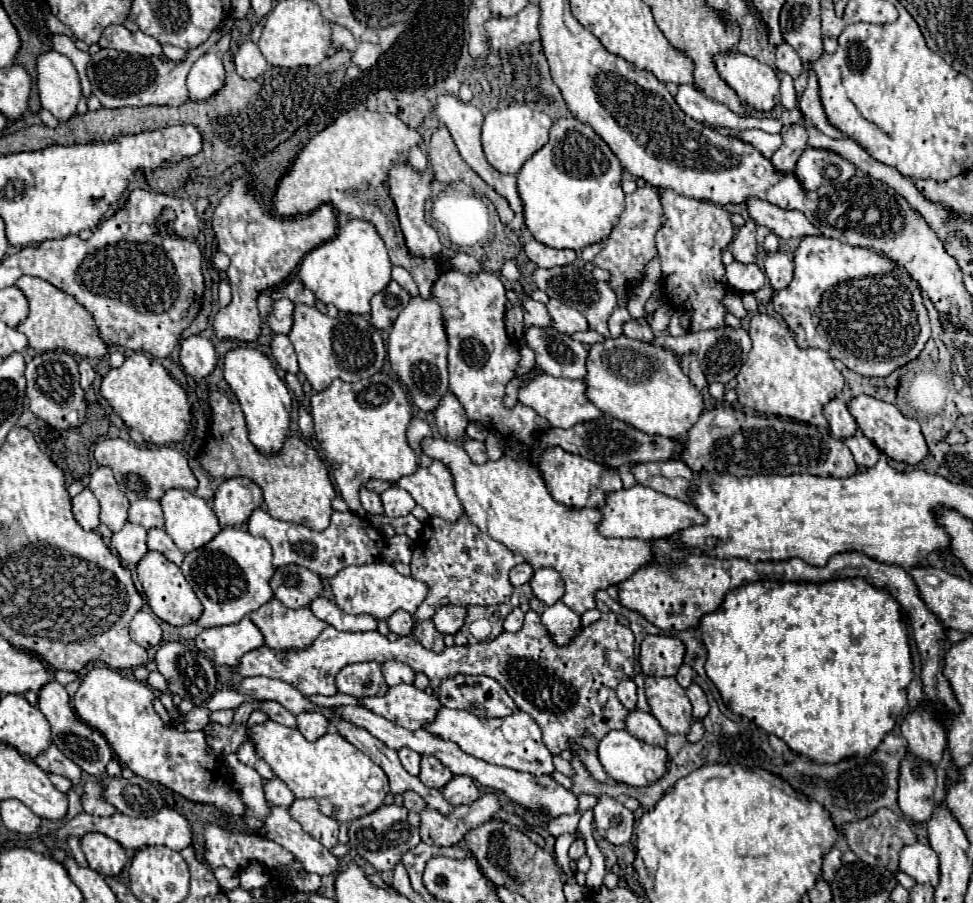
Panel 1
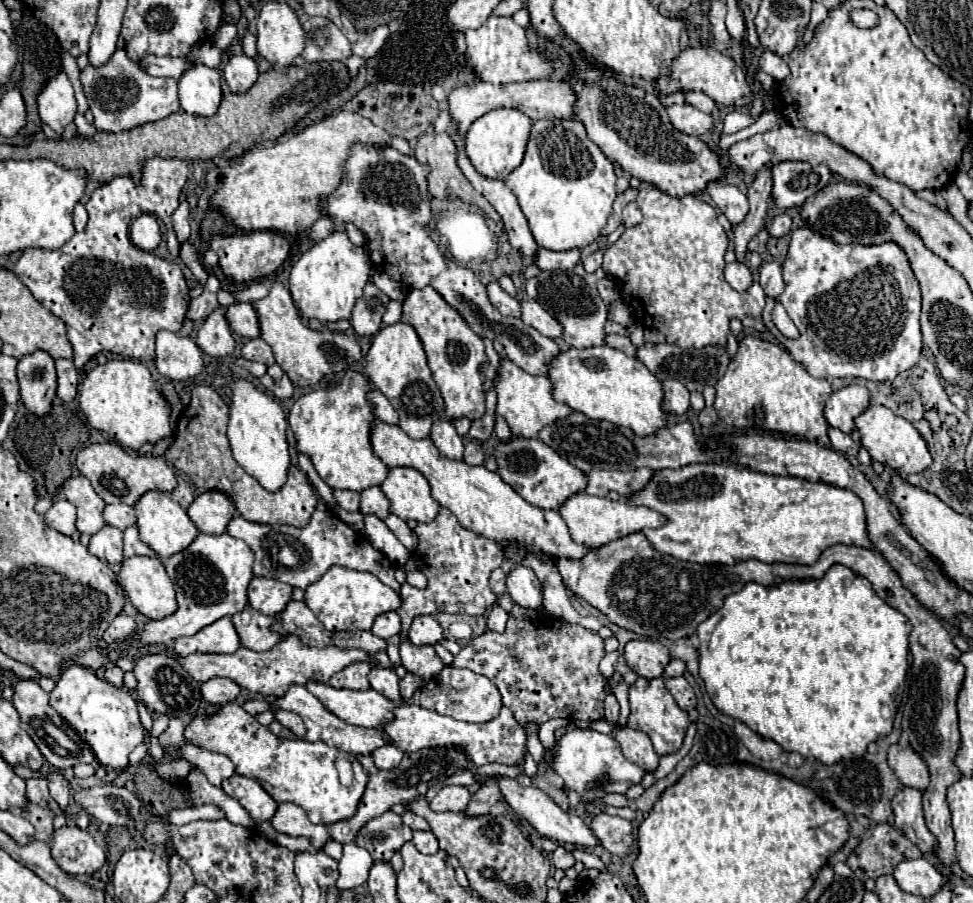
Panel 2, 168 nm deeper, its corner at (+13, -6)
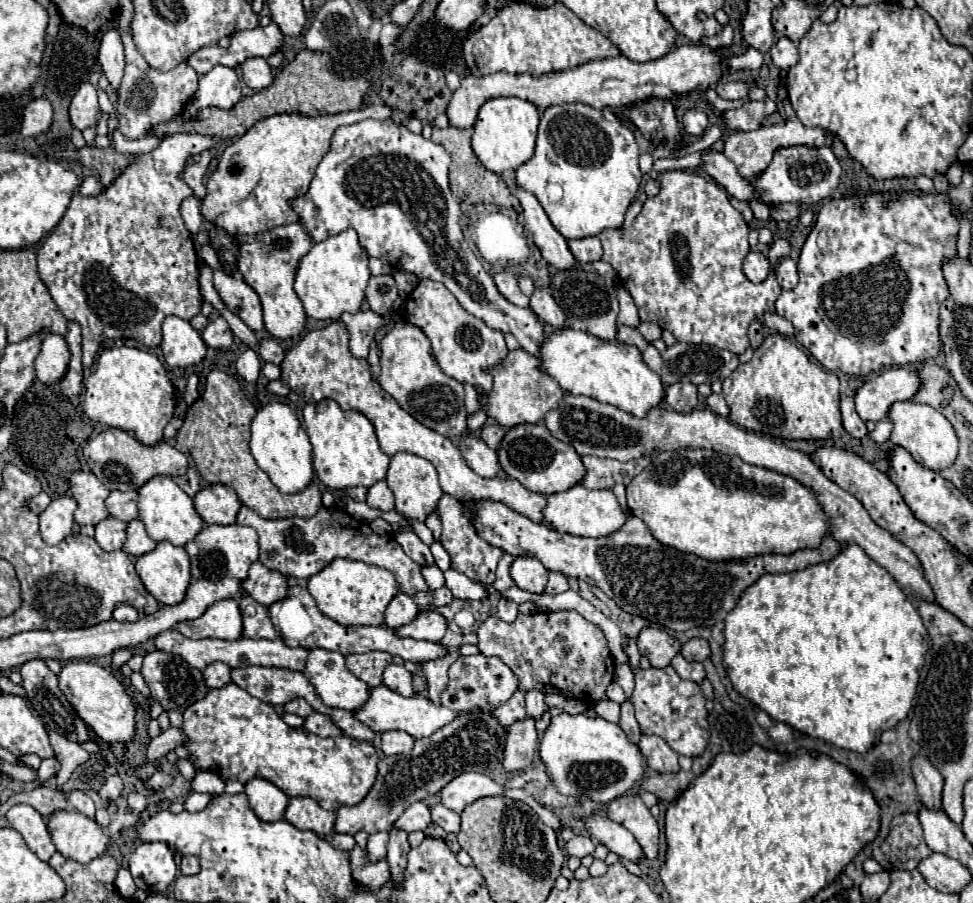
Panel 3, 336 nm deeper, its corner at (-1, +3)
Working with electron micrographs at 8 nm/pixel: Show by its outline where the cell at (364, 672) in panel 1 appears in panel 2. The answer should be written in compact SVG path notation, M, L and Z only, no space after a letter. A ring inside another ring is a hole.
M354 662L350 666L346 666L344 670L336 672L328 684L334 688L352 688L352 690L368 690L368 672L370 672L372 664L370 662Z

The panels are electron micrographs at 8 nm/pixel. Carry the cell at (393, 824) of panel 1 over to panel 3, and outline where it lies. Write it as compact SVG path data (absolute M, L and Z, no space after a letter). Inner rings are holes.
M418 801L418 803L412 803L404 809L404 813L396 819L394 829L402 829L406 833L412 833L412 831L424 831L430 823L432 823L430 809L422 801Z

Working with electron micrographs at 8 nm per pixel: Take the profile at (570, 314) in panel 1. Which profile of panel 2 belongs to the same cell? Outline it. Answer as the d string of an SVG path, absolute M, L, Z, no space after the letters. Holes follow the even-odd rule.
M524 300L522 302L522 322L536 328L542 336L546 338L560 338L562 336L562 326L534 300Z

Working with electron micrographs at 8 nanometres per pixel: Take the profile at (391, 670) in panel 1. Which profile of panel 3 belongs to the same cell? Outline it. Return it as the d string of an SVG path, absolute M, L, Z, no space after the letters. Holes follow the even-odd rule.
M390 663L384 669L384 685L390 687L392 691L398 691L404 697L412 697L414 689L412 689L412 673L404 669L404 665L394 665Z

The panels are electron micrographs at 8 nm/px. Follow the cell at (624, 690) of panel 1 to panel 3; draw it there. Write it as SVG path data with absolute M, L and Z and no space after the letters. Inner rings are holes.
M626 699L626 701L622 703L618 725L624 729L624 733L628 735L628 739L630 739L632 743L638 743L642 731L640 731L640 725L638 725L636 717L634 717L634 705L630 703L630 699Z

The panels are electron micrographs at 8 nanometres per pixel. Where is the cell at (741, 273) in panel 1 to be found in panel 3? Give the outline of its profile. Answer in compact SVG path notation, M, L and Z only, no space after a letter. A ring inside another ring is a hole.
M750 251L744 259L744 275L752 281L752 283L760 283L768 277L770 273L770 263L768 259L762 255L762 253L756 253L756 251Z

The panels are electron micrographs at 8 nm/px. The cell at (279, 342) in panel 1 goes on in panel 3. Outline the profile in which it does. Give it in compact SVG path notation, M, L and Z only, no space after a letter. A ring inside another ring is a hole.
M262 339L260 341L260 357L264 361L270 361L270 363L276 363L280 365L284 361L284 349L278 345L276 339Z

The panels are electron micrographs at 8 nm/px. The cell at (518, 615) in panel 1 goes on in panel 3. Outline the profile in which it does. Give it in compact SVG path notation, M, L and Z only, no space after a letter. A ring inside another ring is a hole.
M502 597L498 603L498 617L506 623L512 623L516 619L516 615L518 615L518 603Z

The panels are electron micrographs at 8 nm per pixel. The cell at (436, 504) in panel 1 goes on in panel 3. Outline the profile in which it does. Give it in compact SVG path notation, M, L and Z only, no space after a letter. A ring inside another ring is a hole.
M396 453L390 459L386 483L396 497L396 511L404 517L412 517L412 519L418 519L418 521L424 521L426 515L432 513L438 507L438 501L442 497L436 467L430 461L416 457L412 453Z

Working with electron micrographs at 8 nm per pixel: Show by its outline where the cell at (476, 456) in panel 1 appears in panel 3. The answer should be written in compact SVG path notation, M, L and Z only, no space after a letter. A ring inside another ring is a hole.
M488 423L488 425L484 425L484 427L480 429L478 435L480 435L480 439L482 439L490 449L498 449L504 433L506 433L504 427L500 427L498 423Z

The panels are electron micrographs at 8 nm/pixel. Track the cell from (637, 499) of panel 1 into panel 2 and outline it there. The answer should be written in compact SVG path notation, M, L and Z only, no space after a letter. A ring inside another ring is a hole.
M584 492L570 496L562 506L560 506L560 516L564 518L566 526L570 528L570 536L576 544L598 548L604 546L612 540L618 540L622 536L628 536L632 532L638 532L642 528L658 528L664 524L664 516L646 508L646 506L632 506L626 500L612 502L608 498L598 498L598 496L588 496Z

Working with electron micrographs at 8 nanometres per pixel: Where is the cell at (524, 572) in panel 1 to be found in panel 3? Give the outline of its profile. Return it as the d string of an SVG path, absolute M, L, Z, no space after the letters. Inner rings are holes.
M504 553L504 557L502 557L500 563L498 563L496 581L494 581L494 587L496 587L498 591L506 591L506 589L510 589L510 587L514 585L512 577L510 577L510 565L512 565L512 561L514 561L514 557L508 555L508 553Z

